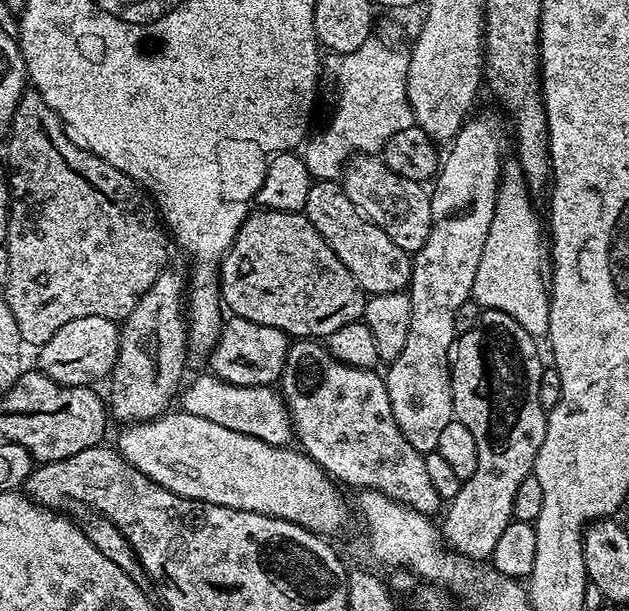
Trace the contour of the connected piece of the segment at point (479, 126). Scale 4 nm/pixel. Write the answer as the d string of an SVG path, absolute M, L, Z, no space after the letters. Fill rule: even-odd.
M467 118L454 136L449 144L450 152L447 155L445 152L433 180L430 191L432 233L428 233L428 241L413 256L410 268L408 294L412 305L412 321L408 325L408 341L404 341L400 357L396 357L384 371L396 425L400 433L404 433L408 445L423 453L438 450L440 432L454 418L450 369L452 348L456 343L458 310L472 299L476 268L480 266L480 257L484 253L484 241L488 241L488 229L492 229L492 213L496 209L496 193L502 176L502 131L494 119L474 118Z

